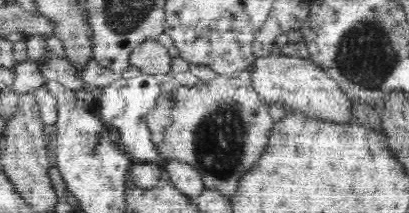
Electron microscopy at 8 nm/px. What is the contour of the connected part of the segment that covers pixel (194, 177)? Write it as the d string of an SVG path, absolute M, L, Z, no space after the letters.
M169 159L163 162L162 167L170 176L173 185L184 195L194 197L206 189L198 170L190 164L177 159Z

